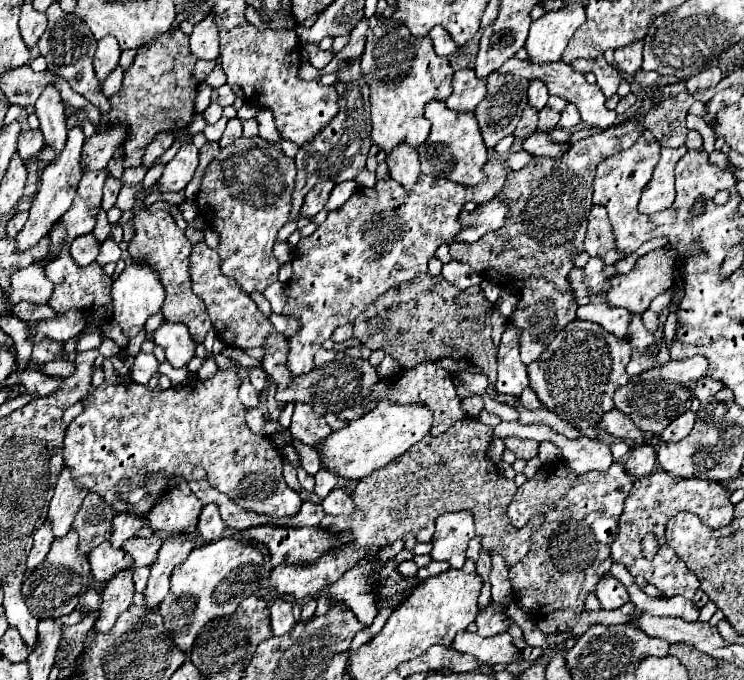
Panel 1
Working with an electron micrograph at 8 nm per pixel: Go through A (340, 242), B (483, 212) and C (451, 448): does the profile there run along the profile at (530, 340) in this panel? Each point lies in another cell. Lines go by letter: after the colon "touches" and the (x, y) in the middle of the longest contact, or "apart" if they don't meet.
A: touches (503, 185)
B: touches (489, 230)
C: apart

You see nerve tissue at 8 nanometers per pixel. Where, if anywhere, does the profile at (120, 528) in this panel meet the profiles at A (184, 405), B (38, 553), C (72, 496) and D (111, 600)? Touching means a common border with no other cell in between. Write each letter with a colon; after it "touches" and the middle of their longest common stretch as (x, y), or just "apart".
A: touches (132, 513)
B: apart
C: apart
D: apart

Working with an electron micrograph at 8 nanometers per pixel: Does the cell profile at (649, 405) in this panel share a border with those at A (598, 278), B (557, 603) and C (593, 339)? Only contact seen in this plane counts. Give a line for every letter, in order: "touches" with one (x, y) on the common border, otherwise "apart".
A: apart
B: apart
C: touches (615, 391)

